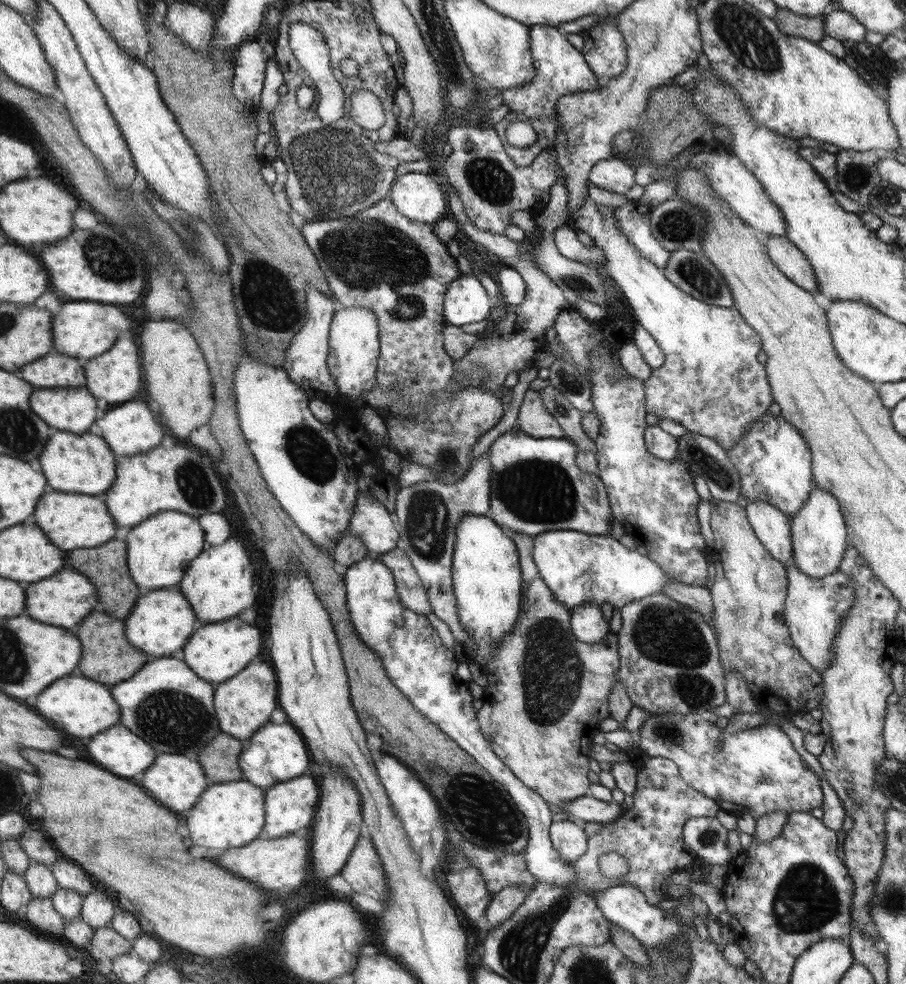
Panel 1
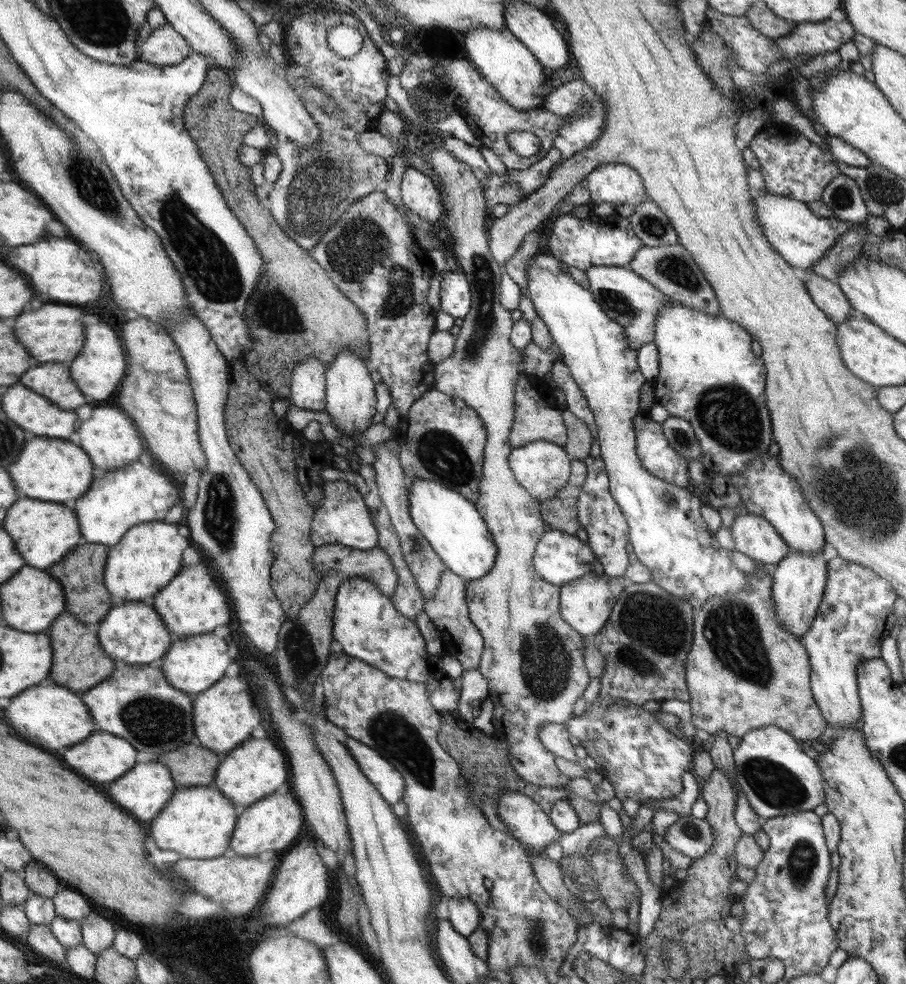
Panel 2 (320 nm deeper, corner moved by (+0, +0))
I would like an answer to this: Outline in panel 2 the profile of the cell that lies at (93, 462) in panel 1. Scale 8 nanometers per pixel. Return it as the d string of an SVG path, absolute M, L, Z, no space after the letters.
M40 436L24 444L16 466L8 466L8 472L12 474L12 482L22 497L64 504L72 504L84 496L97 475L94 463L83 447L67 439Z

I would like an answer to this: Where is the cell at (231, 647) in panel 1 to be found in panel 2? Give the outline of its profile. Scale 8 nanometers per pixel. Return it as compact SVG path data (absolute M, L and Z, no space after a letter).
M214 633L195 635L192 637L178 637L171 642L167 653L157 663L164 672L164 678L168 684L186 694L200 694L206 692L224 676L224 670L234 664L234 660L228 654L228 644L214 636Z

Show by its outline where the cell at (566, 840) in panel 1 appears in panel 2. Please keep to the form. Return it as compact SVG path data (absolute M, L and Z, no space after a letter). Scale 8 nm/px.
M506 789L497 798L496 812L508 833L534 851L559 841L562 836L539 803L520 791Z

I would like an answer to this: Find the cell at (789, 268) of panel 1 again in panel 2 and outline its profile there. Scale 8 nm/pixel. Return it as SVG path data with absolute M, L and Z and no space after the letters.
M810 269L806 271L810 273L810 279L804 284L816 306L819 306L820 310L823 310L828 318L837 324L849 320L855 311L838 283L826 280Z

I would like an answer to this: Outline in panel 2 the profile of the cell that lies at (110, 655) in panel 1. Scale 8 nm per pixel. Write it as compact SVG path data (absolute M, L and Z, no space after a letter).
M64 612L56 617L54 624L46 633L51 637L51 647L54 650L54 661L48 681L81 693L99 685L100 682L107 681L119 667L119 663L112 660L103 649L98 631L80 622L72 613Z

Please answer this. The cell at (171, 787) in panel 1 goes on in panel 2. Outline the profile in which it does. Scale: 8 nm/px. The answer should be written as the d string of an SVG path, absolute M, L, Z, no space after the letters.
M157 761L136 763L130 772L116 782L116 786L108 788L108 796L120 804L120 808L128 810L130 816L134 816L140 822L154 821L159 817L160 811L168 804L179 786L172 778L171 770Z

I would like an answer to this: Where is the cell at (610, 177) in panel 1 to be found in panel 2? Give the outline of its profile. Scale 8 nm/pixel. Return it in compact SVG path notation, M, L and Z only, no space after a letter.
M603 164L587 174L583 186L590 193L592 208L608 203L611 209L622 204L637 207L648 200L647 190L638 171L625 164Z

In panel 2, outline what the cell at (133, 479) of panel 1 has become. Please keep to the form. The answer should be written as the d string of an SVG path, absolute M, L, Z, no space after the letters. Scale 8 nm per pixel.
M141 460L120 470L97 474L86 494L71 504L86 543L114 547L136 525L164 520L166 512L174 504L180 504L182 490L181 484L172 480L162 469L146 468Z

